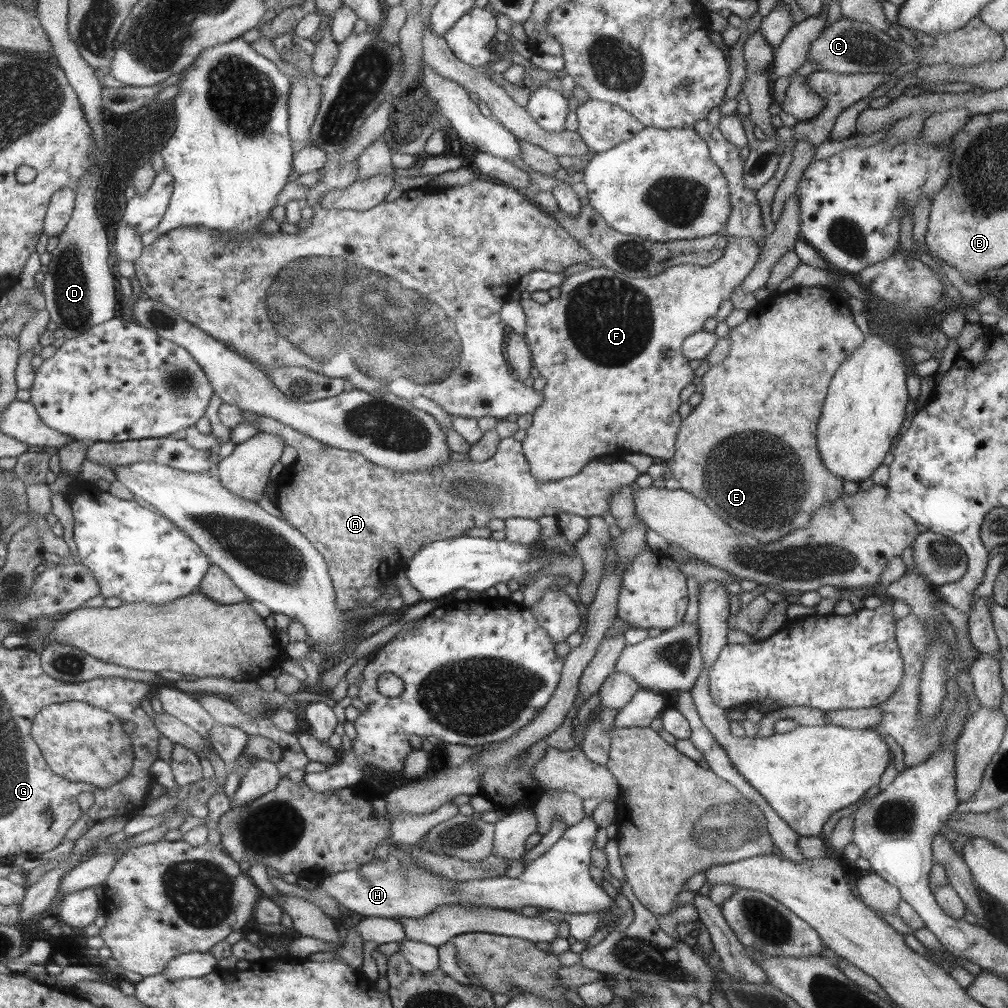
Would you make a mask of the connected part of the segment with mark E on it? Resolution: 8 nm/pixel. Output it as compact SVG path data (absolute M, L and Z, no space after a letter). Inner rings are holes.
M795 286L785 293L775 293L767 299L754 302L748 312L747 319L730 329L730 349L727 356L719 364L710 366L700 377L701 401L679 423L675 437L675 450L672 452L671 458L665 461L667 469L671 471L671 476L679 482L679 488L702 500L727 526L737 532L752 536L763 544L779 540L782 536L793 532L797 527L808 526L814 515L814 510L843 494L840 477L833 476L821 464L821 456L819 456L816 447L815 431L831 377L837 372L839 365L850 354L853 354L864 341L861 330L854 324L851 314L848 301L835 290L825 286Z

